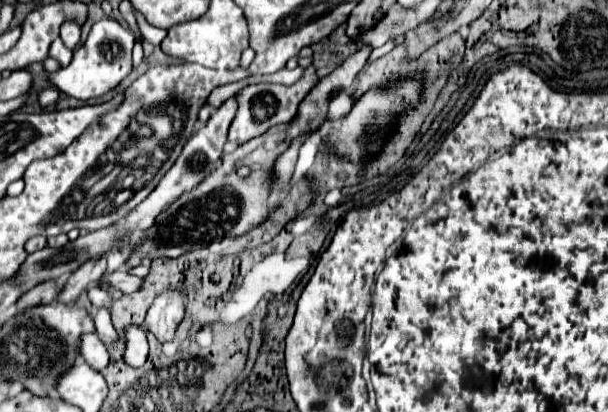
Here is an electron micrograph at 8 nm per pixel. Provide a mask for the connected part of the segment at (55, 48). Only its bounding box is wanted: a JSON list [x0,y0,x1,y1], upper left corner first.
[49,38,73,68]

